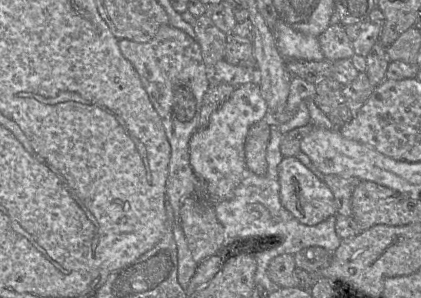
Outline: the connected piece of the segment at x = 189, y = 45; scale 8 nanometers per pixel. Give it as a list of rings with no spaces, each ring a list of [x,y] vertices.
[[[169,24],[162,26],[147,43],[120,39],[118,44],[123,56],[137,71],[170,143],[166,198],[172,207],[175,223],[180,223],[181,206],[196,191],[197,176],[190,165],[189,142],[197,130],[202,101],[210,84],[210,69],[203,61],[197,40]]]

